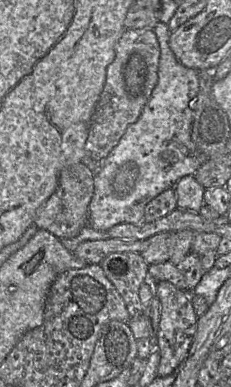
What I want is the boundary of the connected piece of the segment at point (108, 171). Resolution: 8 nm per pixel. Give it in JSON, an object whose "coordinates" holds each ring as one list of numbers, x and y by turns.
{"coordinates":[[158,21,153,31,160,48,158,82,137,121,127,127,118,144,101,163,92,164,94,186,89,203,88,225,97,231,107,232,118,224,142,226,145,223,146,205,163,191,173,188,181,178,193,176,207,160,207,156,197,149,192,138,193,109,191,109,191,101,199,91,198,70,187,68,176,59,169,47,171,32,168,25]]}

